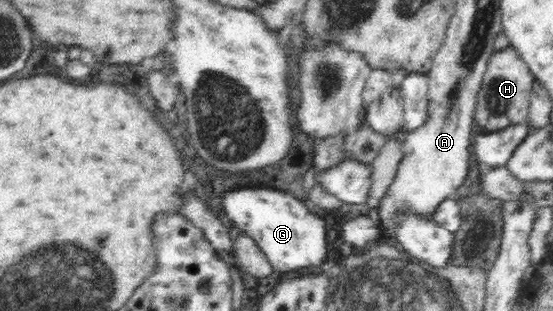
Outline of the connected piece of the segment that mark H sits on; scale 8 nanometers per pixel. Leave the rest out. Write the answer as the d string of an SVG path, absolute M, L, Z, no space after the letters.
M511 46L497 50L488 61L487 69L482 79L475 114L475 127L479 127L480 133L496 132L527 122L528 110L532 99L532 87L535 85L535 77L529 66L521 59L521 56Z

